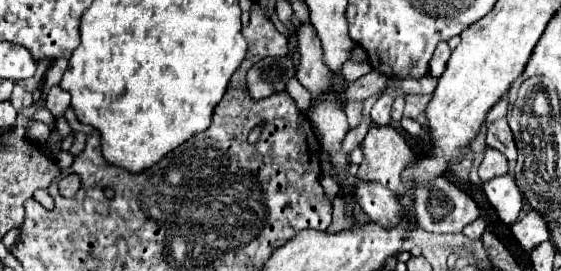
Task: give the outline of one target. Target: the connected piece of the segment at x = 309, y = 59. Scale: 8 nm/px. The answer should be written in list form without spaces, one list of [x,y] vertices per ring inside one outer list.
[[[301,22],[301,26],[297,26],[297,40],[299,40],[299,56],[301,56],[297,80],[315,98],[319,94],[319,90],[327,90],[333,84],[333,78],[331,78],[331,72],[327,70],[327,66],[323,64],[319,38],[317,38],[311,22]]]

